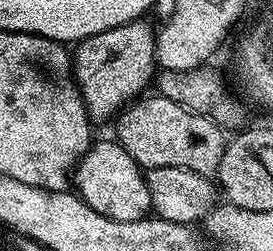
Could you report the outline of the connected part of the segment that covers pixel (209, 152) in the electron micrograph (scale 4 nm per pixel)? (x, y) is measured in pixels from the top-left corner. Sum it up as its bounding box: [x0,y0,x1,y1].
[116,96,227,176]

